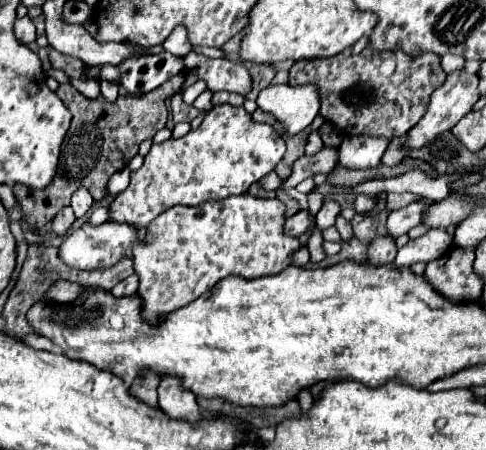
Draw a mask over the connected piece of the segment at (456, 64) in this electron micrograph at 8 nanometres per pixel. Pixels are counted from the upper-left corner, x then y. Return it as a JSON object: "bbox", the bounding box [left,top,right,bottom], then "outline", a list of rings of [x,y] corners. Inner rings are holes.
{"bbox":[442,55,464,73],"outline":[[[444,55],[442,57],[442,69],[446,71],[446,73],[452,73],[452,71],[458,71],[460,67],[464,67],[464,59],[460,59],[460,57],[456,57],[456,55]]]}

